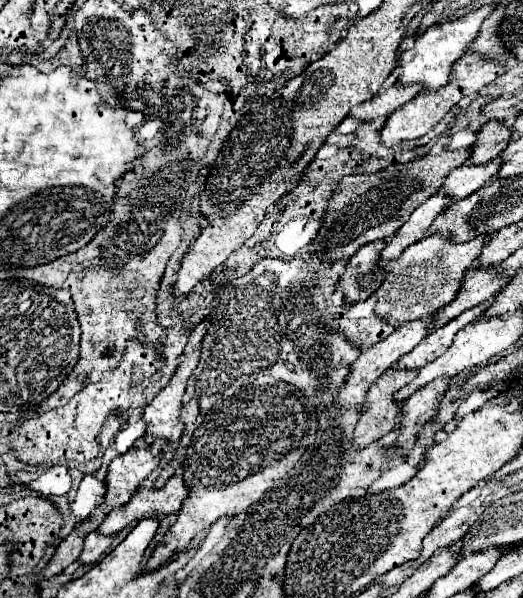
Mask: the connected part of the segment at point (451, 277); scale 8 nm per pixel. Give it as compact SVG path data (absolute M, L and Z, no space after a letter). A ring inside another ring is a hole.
M430 234L428 238L408 246L400 258L388 262L388 276L378 288L376 314L388 324L400 326L444 308L448 302L452 302L452 298L456 298L462 286L462 278L472 262L480 256L484 242L486 236L458 244L450 234Z

